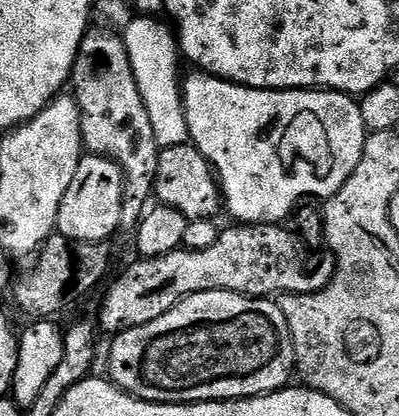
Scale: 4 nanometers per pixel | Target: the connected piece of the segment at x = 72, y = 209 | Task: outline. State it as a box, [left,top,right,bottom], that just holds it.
[57,156,122,242]

